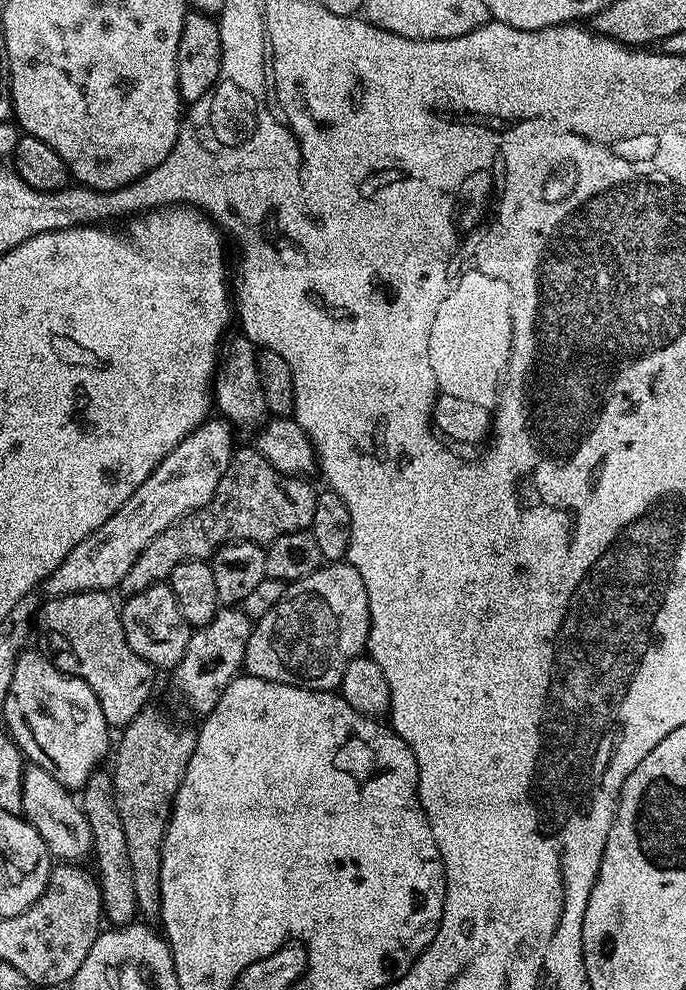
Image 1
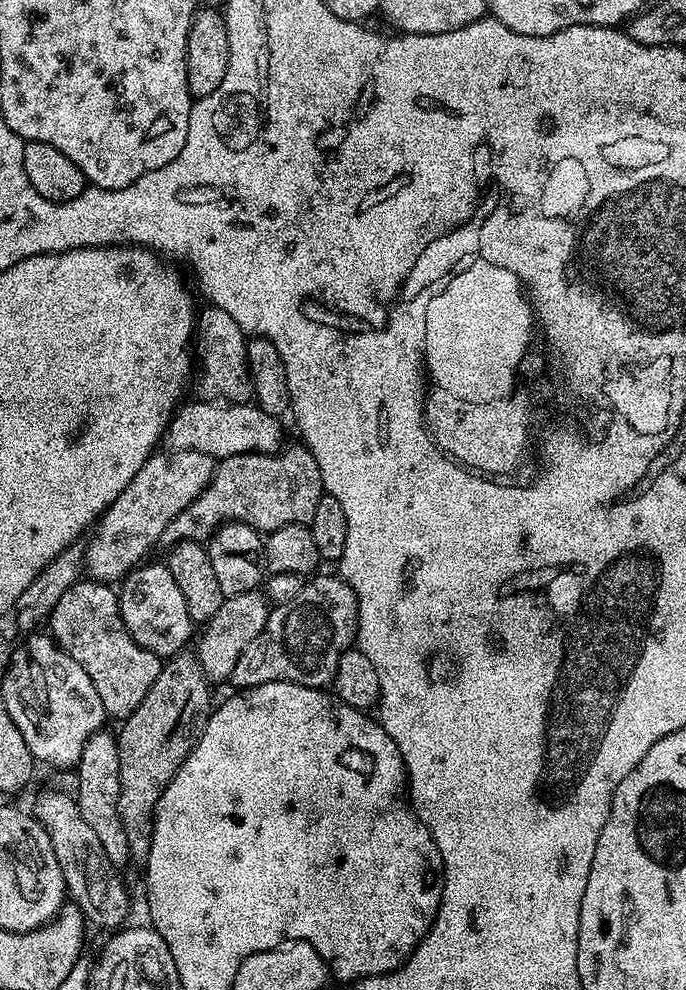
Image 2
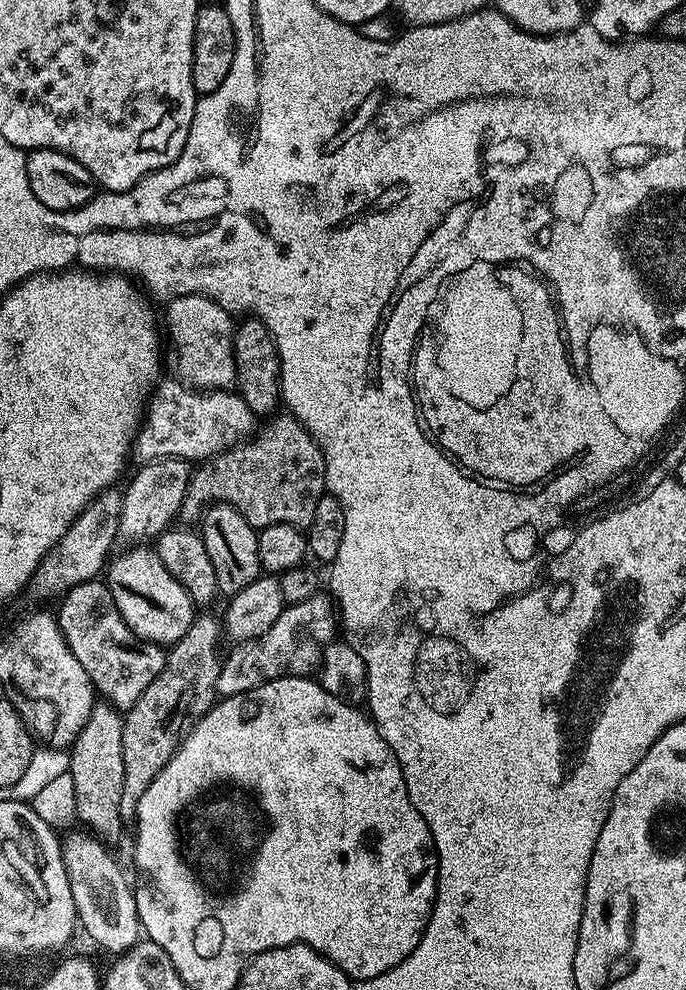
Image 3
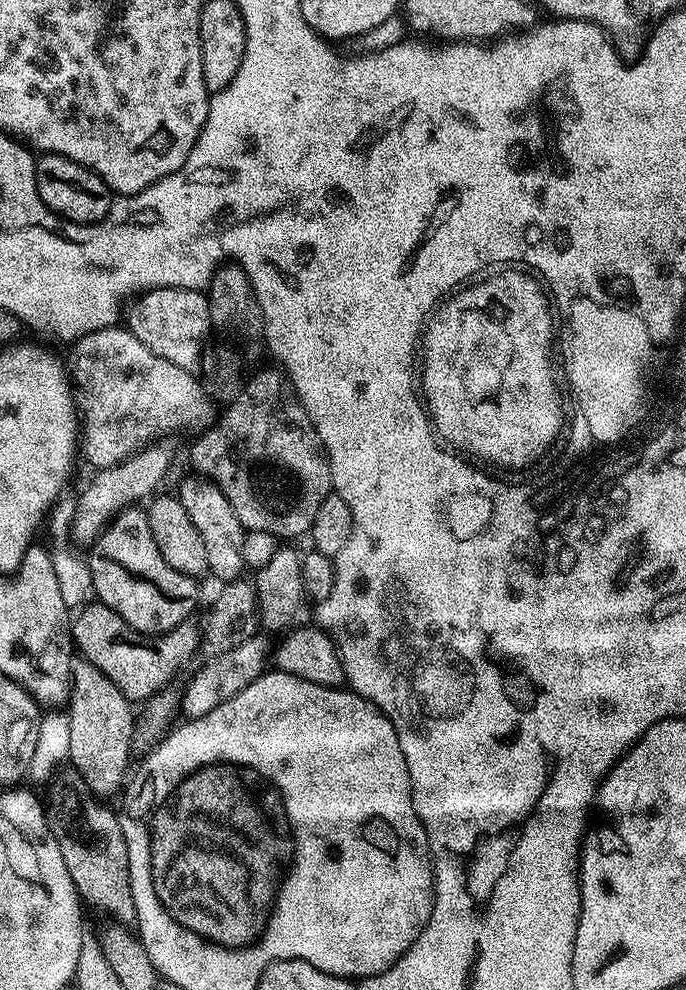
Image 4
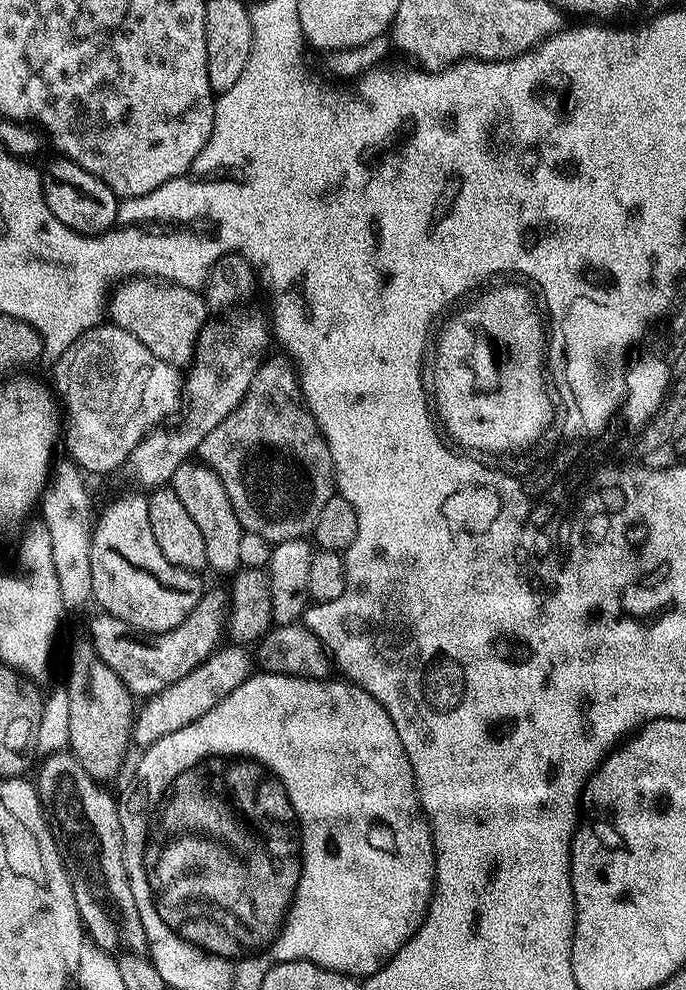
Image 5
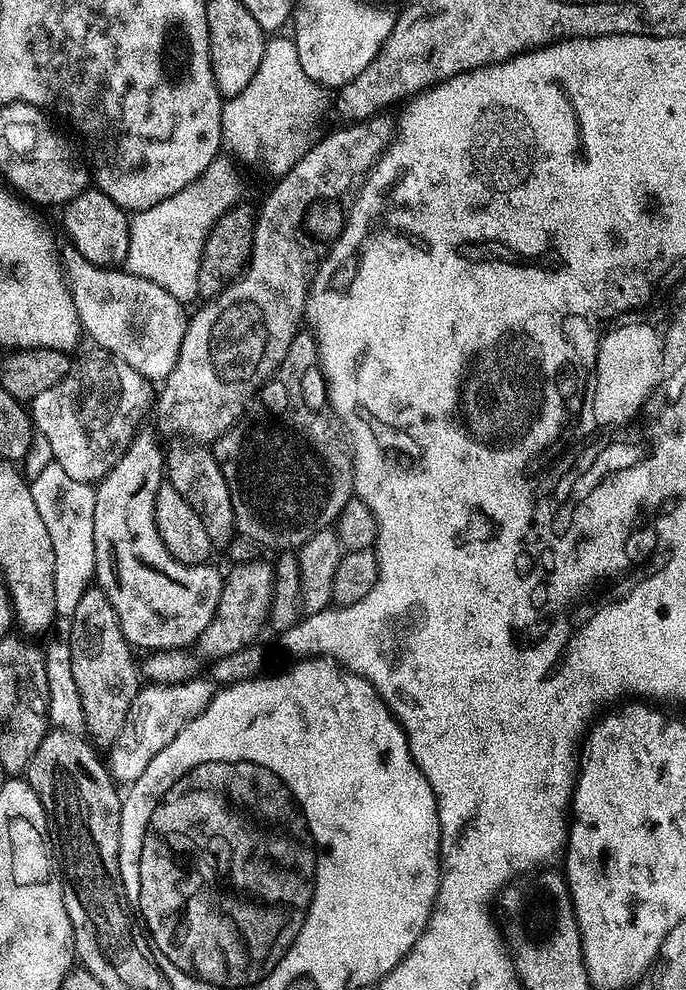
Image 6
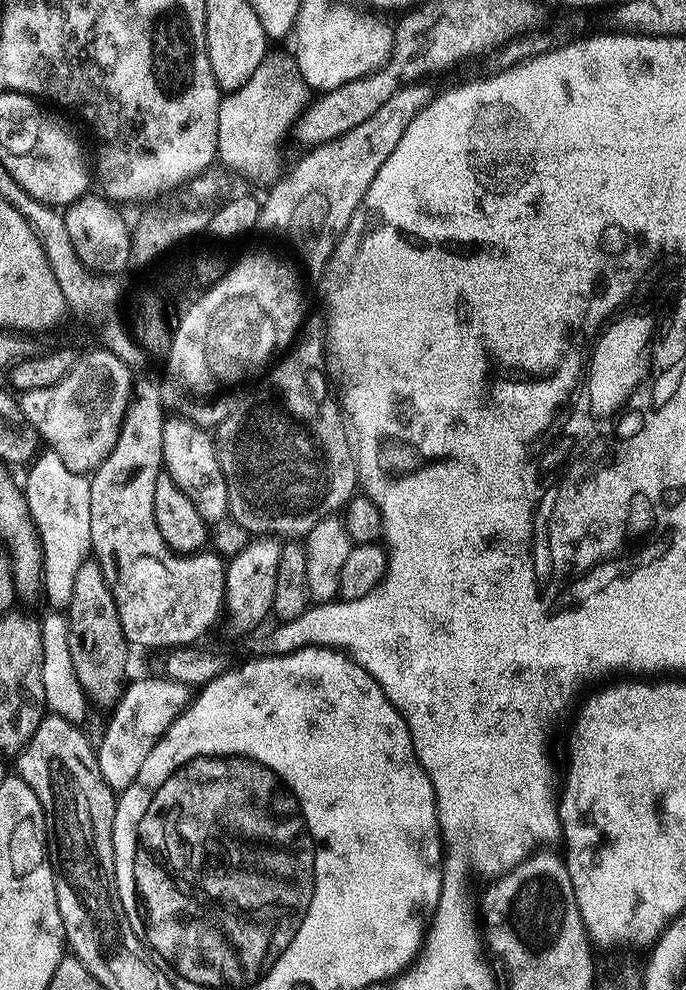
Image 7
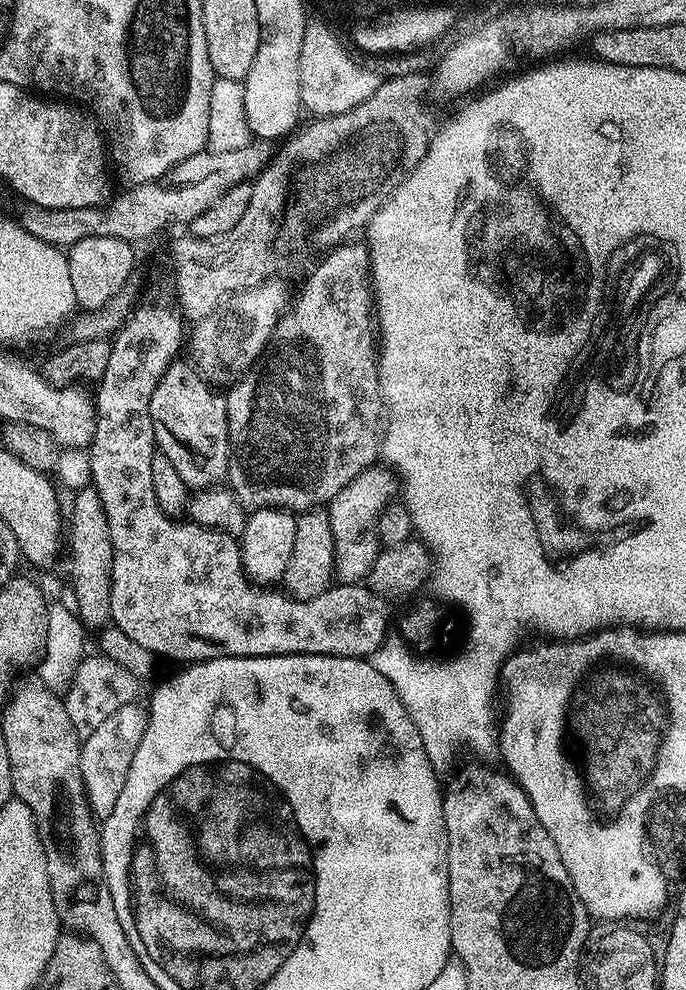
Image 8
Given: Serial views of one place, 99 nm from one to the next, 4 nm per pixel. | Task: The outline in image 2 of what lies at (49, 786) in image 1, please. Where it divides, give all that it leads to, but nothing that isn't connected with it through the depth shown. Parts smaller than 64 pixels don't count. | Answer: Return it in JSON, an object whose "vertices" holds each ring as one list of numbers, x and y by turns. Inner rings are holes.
{"vertices":[[44,792,36,800,34,815,46,830,50,846,54,846,54,858,58,858,64,887,83,912,85,921,100,928,112,928,108,930,119,929,128,916,128,892,120,881,121,873,112,867,110,858,106,858,102,842,98,842,86,818,82,818,75,799,69,793,67,796,64,792]]}

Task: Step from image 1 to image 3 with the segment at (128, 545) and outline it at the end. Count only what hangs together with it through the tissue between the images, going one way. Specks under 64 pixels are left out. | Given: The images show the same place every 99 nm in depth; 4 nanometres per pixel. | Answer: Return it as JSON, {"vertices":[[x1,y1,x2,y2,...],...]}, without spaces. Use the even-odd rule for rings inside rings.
{"vertices":[[153,460,133,478,128,490,123,491,124,506,120,519,121,533,128,536,155,538,180,516,180,507,186,498,190,464,187,460]]}

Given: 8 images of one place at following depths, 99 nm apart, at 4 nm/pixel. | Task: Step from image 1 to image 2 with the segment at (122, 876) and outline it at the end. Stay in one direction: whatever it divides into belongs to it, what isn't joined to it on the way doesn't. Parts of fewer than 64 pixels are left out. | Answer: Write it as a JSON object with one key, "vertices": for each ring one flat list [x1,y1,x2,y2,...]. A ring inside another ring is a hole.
{"vertices":[[108,730,96,732,86,742,82,750,82,758,76,763,74,769,76,775,76,792,74,799,80,807,82,818,90,830,102,842,102,850,106,850,106,858,110,858,112,867,124,870,130,864,130,842,126,842,126,830,122,826,122,818,118,810,118,794,120,793,120,779,118,778,118,746,116,736,108,733]]}

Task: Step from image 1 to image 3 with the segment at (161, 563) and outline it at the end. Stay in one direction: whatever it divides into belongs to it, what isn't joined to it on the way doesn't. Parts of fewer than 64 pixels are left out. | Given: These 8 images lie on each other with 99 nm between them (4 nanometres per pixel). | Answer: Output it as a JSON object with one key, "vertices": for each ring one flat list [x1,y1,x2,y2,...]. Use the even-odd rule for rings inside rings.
{"vertices":[[276,414,265,419,261,423,265,424,261,426,260,433,258,433,258,428,251,438,233,444,226,451,208,457,207,460,197,463,191,469,186,498,180,507,180,516,183,519,193,520,193,522,199,521,204,509,209,504,219,502,234,506,240,511,242,518,246,518,246,522,250,522,250,526,257,530,275,524,308,525,310,518,314,518,314,506,318,506,318,498,326,495,324,455,316,445,314,437,300,425,295,416,291,414,280,415]]}

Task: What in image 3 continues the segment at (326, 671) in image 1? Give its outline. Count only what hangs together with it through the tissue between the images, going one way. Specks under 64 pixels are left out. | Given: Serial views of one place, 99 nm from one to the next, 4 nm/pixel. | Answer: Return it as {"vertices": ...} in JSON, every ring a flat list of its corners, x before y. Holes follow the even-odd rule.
{"vertices":[[289,604,278,622,266,630,266,634,237,643,236,649,223,657,216,683,217,693,221,697,237,696,243,692,255,692,258,686,268,680,277,680,280,676,311,677,321,663,322,641,319,640,319,622,308,620,304,624,304,611,306,608,303,604]]}

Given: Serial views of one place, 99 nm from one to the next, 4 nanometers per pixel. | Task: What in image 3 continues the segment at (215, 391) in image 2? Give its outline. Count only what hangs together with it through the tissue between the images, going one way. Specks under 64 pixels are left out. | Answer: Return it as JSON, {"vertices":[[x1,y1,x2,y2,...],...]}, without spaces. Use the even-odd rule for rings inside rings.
{"vertices":[[174,296,167,301,162,328,168,331,166,344,176,355,179,379,197,390,228,390,236,383,234,366,233,313,227,312,209,296]]}

